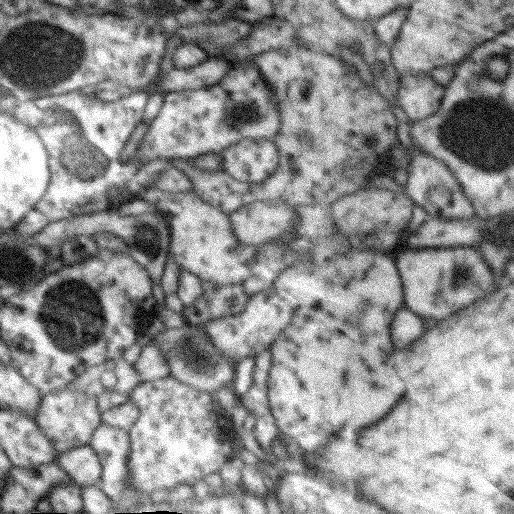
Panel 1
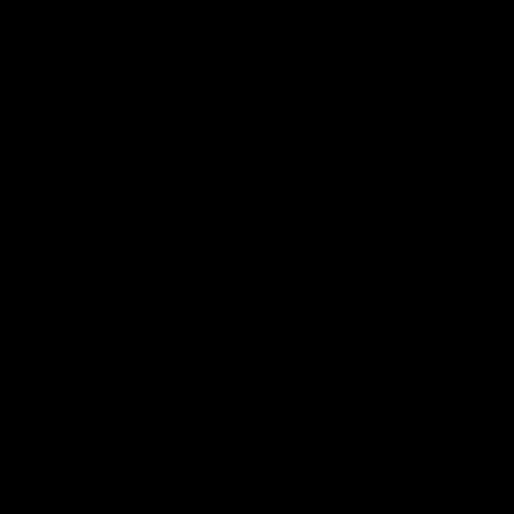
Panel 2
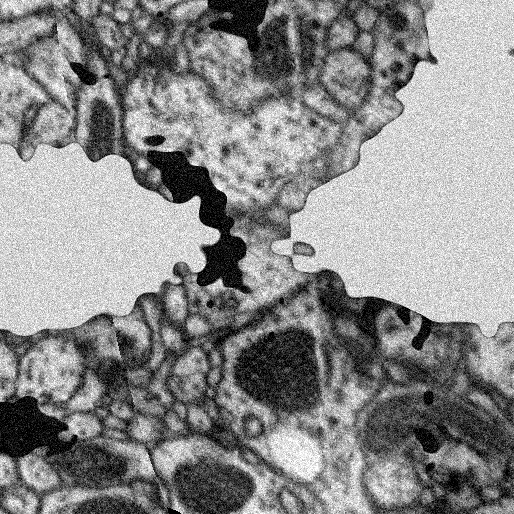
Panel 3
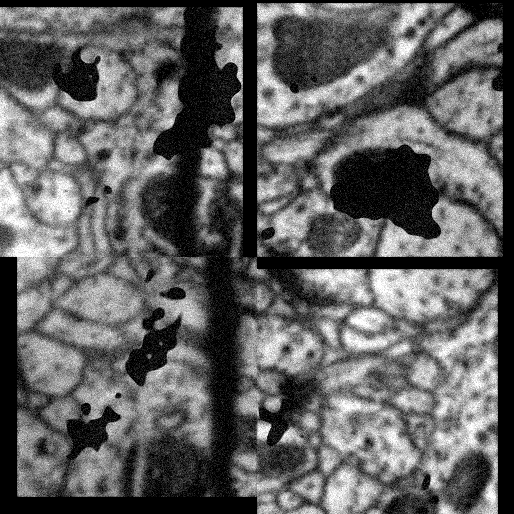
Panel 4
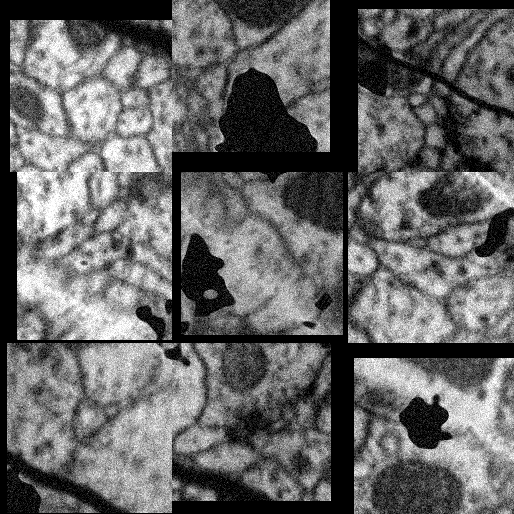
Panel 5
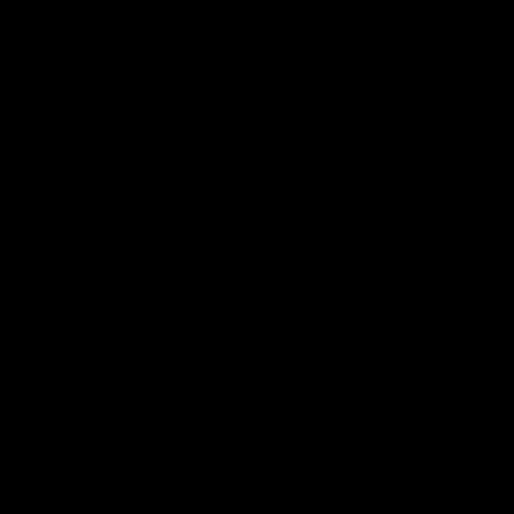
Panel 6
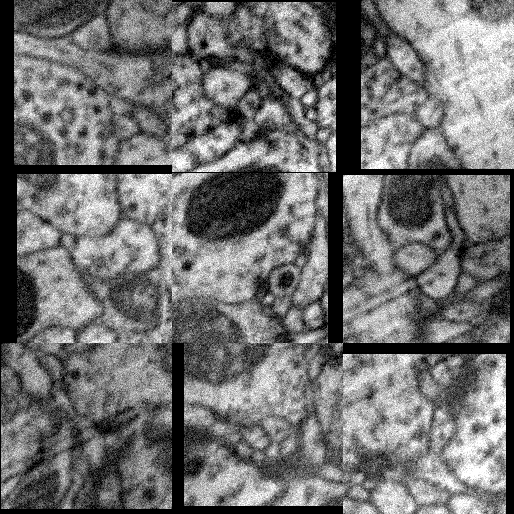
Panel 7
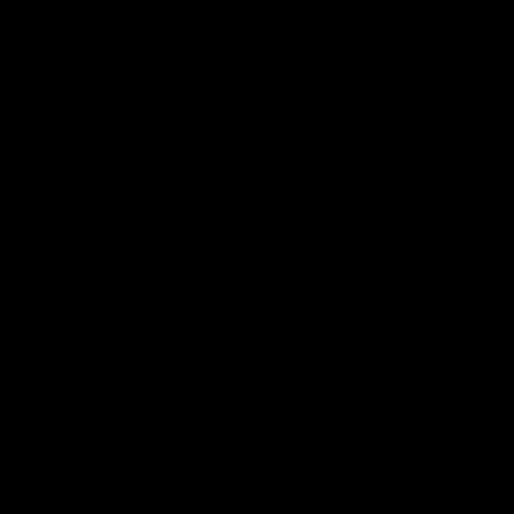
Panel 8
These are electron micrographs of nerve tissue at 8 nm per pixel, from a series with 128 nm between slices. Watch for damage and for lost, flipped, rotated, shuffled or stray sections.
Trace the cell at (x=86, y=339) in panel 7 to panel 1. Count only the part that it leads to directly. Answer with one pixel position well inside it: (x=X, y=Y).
(x=438, y=283)

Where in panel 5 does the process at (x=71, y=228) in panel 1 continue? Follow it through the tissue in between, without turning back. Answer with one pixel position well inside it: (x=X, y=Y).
(x=308, y=454)

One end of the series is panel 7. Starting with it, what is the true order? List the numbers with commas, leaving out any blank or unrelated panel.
7, 3, 4, 5, 1

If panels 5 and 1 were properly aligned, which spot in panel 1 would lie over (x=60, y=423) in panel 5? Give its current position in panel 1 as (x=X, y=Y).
(x=376, y=332)

